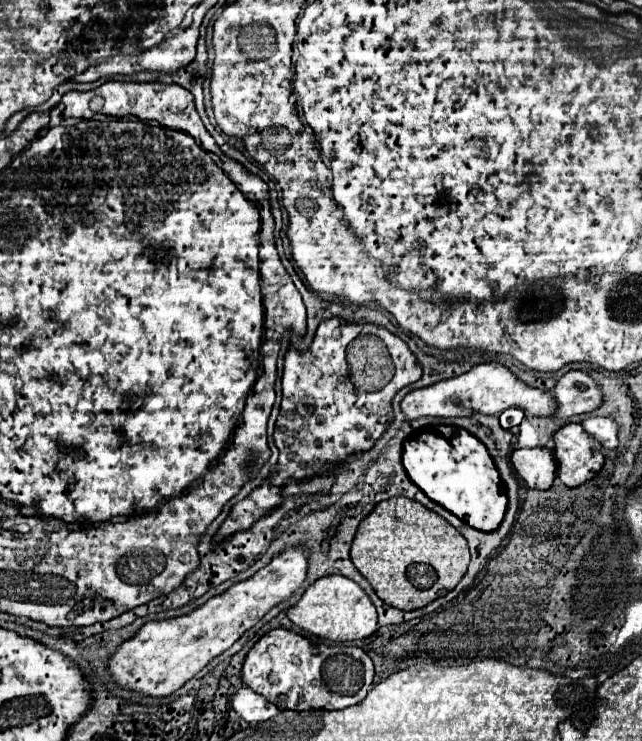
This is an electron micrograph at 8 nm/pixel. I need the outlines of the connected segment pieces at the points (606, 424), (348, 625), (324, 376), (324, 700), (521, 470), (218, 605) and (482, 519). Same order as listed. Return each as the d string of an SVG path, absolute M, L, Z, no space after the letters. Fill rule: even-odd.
M588 416L580 422L584 426L584 430L602 444L602 448L610 450L610 448L616 448L618 446L618 440L616 440L616 434L618 434L618 426L612 418L606 418L606 416Z
M324 576L316 580L302 594L300 602L288 610L288 618L302 630L328 640L328 642L346 642L362 640L378 630L378 616L368 594L346 576Z
M338 318L324 320L314 336L312 348L304 353L298 353L293 347L286 354L284 360L284 374L282 374L282 388L284 398L280 406L280 414L276 420L274 440L280 450L280 460L276 472L270 476L270 486L278 488L288 478L306 478L324 472L330 464L342 462L348 454L358 450L370 450L372 444L384 434L388 422L392 420L390 402L394 394L418 380L422 376L422 368L416 362L414 354L408 346L394 334L374 324L348 324L340 322ZM358 334L376 334L386 348L390 348L390 356L394 356L394 368L386 370L386 382L382 392L358 392L351 383L348 368L346 368L346 344L354 340ZM310 360L314 366L310 368ZM394 374L394 380L390 380Z
M270 630L248 652L242 664L242 682L278 708L292 704L308 710L342 710L358 704L372 686L374 664L370 656L356 646L312 644L306 636L290 630Z
M520 448L512 452L512 466L528 488L548 490L556 478L556 462L548 448Z
M286 546L268 566L226 592L212 596L190 614L146 622L130 640L124 640L108 658L110 678L124 690L166 698L196 676L212 658L226 652L246 630L264 618L280 602L288 600L306 580L306 546Z
M434 426L430 430L412 432L402 444L402 464L404 464L404 470L410 476L410 480L418 488L422 488L422 492L430 500L444 506L454 516L458 516L460 520L470 524L472 528L492 532L500 526L504 512L506 512L506 504L508 504L506 492L502 492L500 474L498 474L498 470L488 454L486 446L476 436L472 436L468 430L456 428L456 426Z

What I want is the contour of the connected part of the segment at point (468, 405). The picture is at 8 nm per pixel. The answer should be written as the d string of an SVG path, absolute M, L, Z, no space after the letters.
M484 362L456 378L442 380L438 384L432 384L432 386L420 388L420 390L412 390L400 402L400 408L406 416L406 420L414 420L414 418L422 418L422 416L442 416L442 418L472 416L474 412L500 414L510 406L518 406L524 412L536 414L536 416L550 416L556 408L554 398L548 392L536 390L536 388L520 382L506 366L502 366L498 362Z

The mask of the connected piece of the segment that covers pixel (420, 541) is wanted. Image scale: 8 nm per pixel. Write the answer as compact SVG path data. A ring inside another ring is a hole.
M404 496L374 506L370 516L360 522L350 554L374 592L400 610L422 608L450 592L462 580L470 562L466 538L442 516Z

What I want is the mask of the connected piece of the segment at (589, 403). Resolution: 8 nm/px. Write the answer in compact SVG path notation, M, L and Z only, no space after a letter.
M580 370L566 372L550 394L558 400L558 412L554 412L554 418L570 418L574 414L592 412L602 402L602 394L594 380Z

